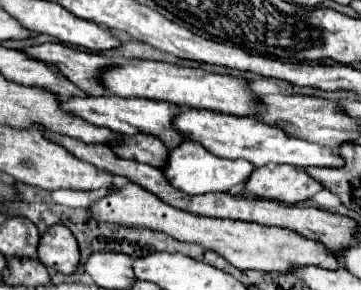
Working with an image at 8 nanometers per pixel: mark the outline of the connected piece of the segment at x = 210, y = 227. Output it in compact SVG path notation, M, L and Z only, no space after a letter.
M129 182L123 188L113 188L105 198L97 200L91 206L91 216L103 222L117 222L125 226L145 226L155 232L171 234L181 242L197 242L207 250L215 250L223 258L227 258L239 270L263 270L263 272L293 272L301 266L319 266L327 270L337 270L337 258L317 240L309 240L305 236L293 234L287 228L263 226L257 222L241 222L241 220L219 220L219 218L201 218L167 206L155 194L149 194L141 186Z

